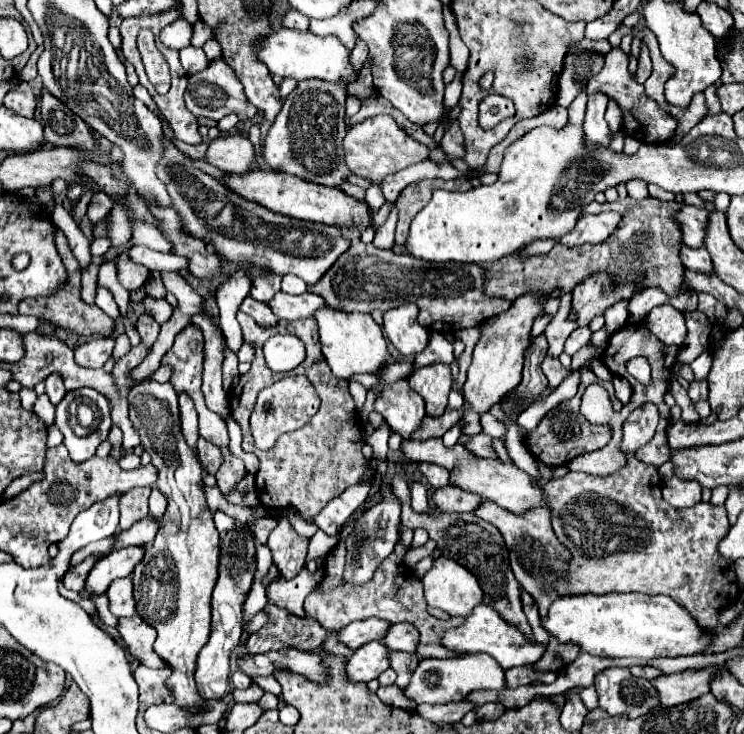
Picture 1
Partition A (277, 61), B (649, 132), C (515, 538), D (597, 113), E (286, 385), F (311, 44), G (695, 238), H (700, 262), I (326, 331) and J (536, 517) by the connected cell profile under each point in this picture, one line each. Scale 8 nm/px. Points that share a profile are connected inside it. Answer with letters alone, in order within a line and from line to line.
A F
B
C J
D
E
G
H
I

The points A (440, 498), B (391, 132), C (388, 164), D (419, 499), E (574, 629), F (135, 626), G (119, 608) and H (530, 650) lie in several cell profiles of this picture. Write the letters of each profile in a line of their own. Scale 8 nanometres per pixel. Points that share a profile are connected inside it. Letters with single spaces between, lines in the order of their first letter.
A
B C
D
E
F
G
H

